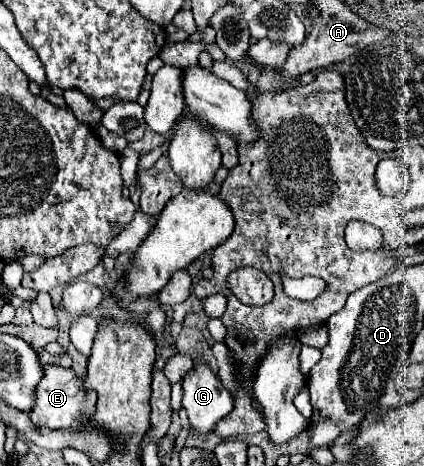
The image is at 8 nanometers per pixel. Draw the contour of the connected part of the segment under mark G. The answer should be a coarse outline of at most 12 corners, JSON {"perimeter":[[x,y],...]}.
{"perimeter":[[201,360],[181,376],[183,408],[197,432],[233,410],[233,396]]}

